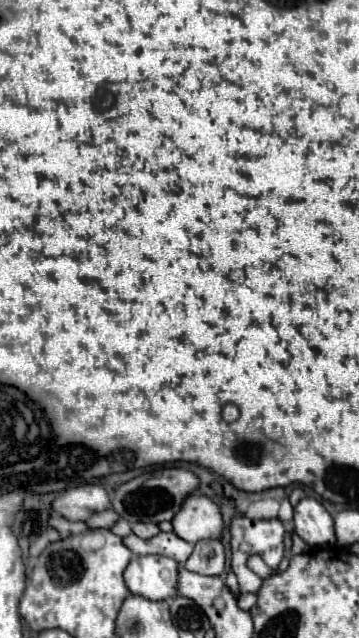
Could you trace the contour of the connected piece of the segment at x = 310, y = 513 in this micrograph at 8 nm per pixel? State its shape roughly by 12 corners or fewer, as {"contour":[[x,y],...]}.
{"contour":[[312,497],[294,507],[294,529],[310,547],[336,545],[330,513]]}

